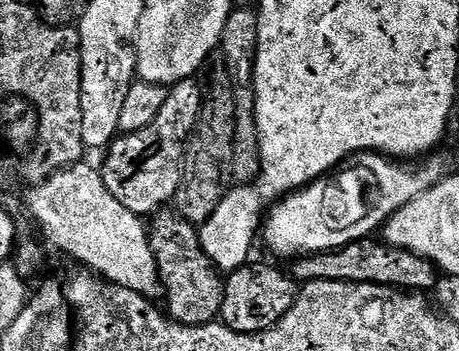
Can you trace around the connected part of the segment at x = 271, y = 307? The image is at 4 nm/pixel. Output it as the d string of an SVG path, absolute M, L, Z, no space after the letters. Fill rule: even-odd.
M253 265L240 266L224 279L225 291L219 315L224 326L244 334L258 334L283 320L283 316L287 316L295 304L299 289L298 283L286 271L284 274L273 266Z

